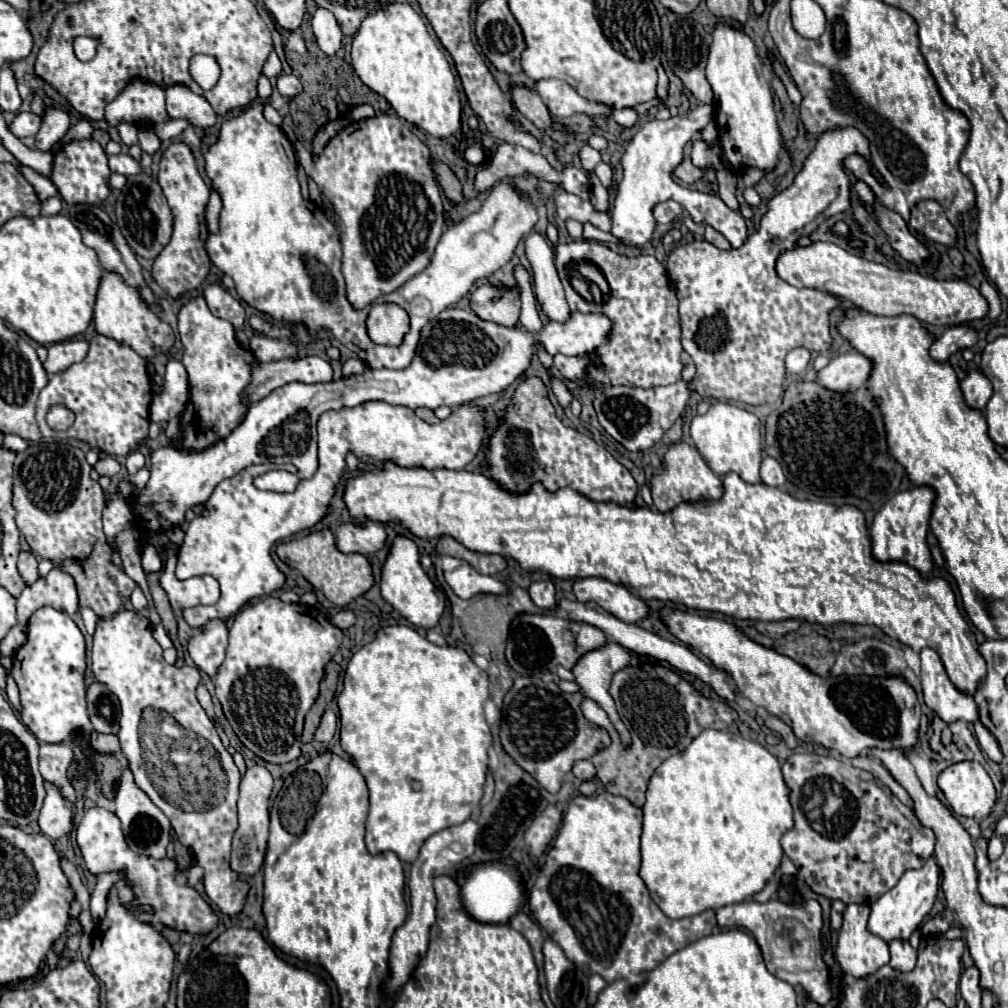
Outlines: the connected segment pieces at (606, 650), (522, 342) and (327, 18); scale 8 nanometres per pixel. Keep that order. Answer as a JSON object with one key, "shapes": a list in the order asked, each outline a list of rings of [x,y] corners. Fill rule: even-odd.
{"shapes":[[[[609,642],[599,650],[587,652],[583,658],[579,658],[575,668],[571,670],[575,676],[575,682],[581,688],[581,694],[595,700],[607,712],[609,720],[617,728],[621,742],[625,746],[631,744],[631,734],[615,710],[615,702],[609,694],[609,686],[611,686],[613,674],[623,670],[629,664],[629,658],[631,656],[623,646]]],[[[447,308],[443,310],[437,318],[433,318],[423,330],[421,330],[421,342],[417,348],[417,356],[413,364],[405,370],[373,370],[369,368],[363,376],[351,376],[349,380],[333,380],[327,384],[303,384],[303,382],[293,382],[287,386],[281,386],[279,390],[273,390],[263,402],[257,402],[251,406],[243,418],[243,422],[223,440],[217,444],[205,448],[203,452],[187,452],[187,450],[175,450],[173,446],[165,446],[153,452],[151,456],[151,478],[143,490],[133,490],[131,484],[121,482],[121,494],[125,496],[127,502],[133,502],[135,518],[141,526],[159,532],[161,528],[167,530],[171,526],[179,526],[185,520],[187,508],[193,508],[201,502],[205,502],[215,486],[221,480],[227,480],[241,472],[243,468],[251,464],[293,464],[301,472],[301,478],[311,478],[317,470],[317,420],[321,412],[327,410],[339,410],[343,406],[357,406],[367,400],[383,400],[399,406],[409,406],[409,408],[439,408],[439,406],[461,406],[467,402],[473,402],[475,398],[487,396],[487,394],[499,394],[507,386],[511,386],[515,380],[519,380],[525,370],[531,364],[531,358],[537,354],[539,346],[545,348],[551,356],[555,354],[565,354],[565,356],[579,356],[585,352],[591,352],[607,342],[607,336],[611,332],[611,322],[609,318],[603,318],[601,314],[571,314],[571,322],[559,324],[559,322],[549,322],[541,332],[533,334],[527,332],[525,328],[505,328],[493,322],[483,322],[477,314],[465,312],[461,308]]],[[[319,8],[311,22],[313,22],[313,32],[315,32],[319,48],[325,54],[333,56],[341,48],[341,40],[343,40],[343,34],[341,34],[341,28],[339,28],[335,16],[329,10]]]]}

